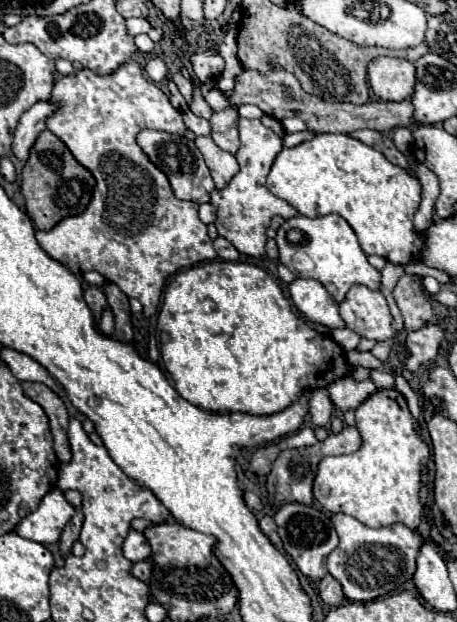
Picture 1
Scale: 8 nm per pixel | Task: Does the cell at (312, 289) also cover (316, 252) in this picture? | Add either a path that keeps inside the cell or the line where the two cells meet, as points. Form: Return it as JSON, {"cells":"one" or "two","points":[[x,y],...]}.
{"cells":"two","points":[[297,277],[314,278],[314,280],[318,280],[318,282],[322,283],[322,286],[326,288],[326,290],[334,297],[334,300],[338,303]]}

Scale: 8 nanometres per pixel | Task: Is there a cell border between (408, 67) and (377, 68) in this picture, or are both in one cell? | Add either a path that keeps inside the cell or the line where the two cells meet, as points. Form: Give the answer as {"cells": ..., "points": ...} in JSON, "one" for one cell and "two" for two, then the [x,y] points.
{"cells":"one","points":[[393,69]]}

